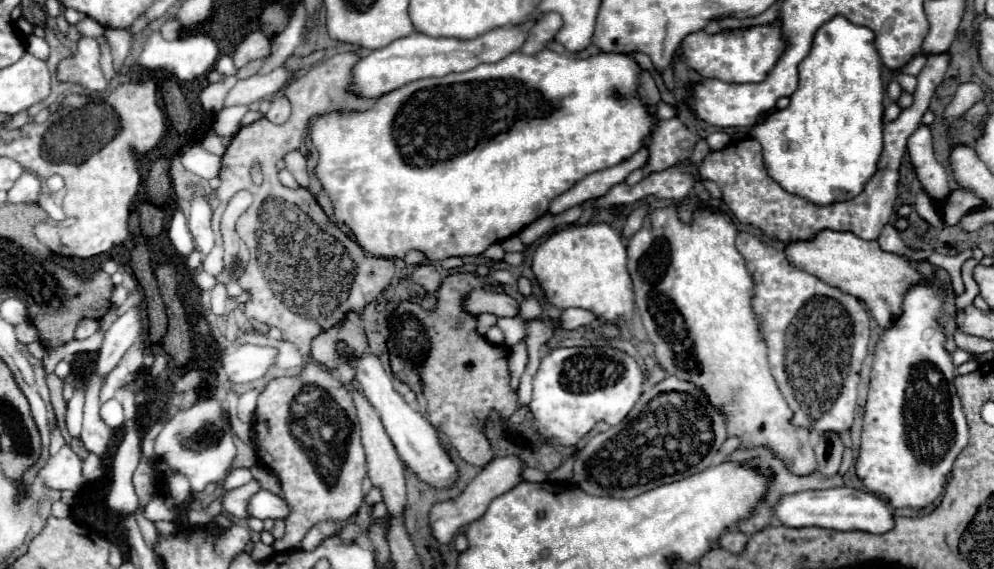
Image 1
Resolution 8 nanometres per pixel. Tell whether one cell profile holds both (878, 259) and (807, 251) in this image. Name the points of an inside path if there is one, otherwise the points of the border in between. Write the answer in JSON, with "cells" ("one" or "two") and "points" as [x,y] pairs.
{"cells":"one","points":[[826,253],[815,255]]}

